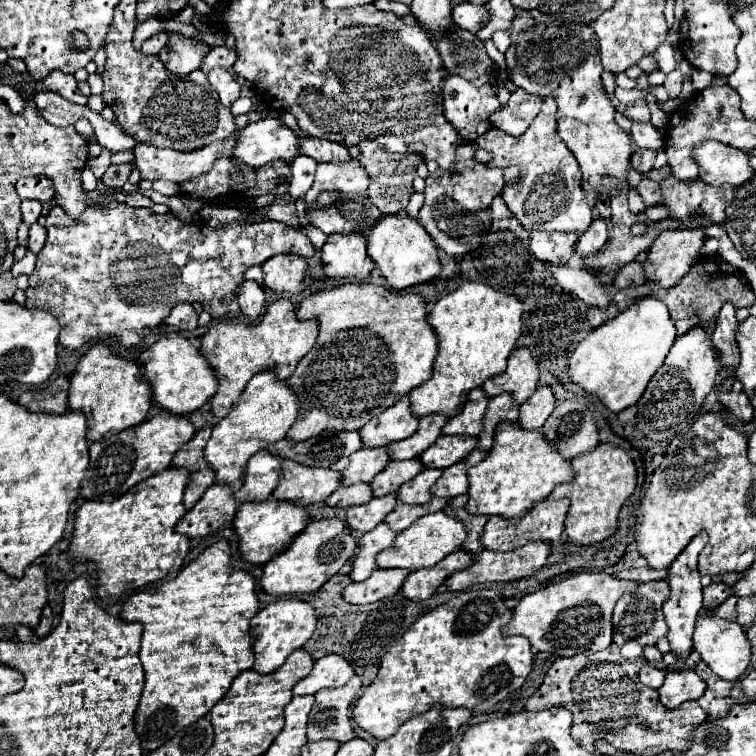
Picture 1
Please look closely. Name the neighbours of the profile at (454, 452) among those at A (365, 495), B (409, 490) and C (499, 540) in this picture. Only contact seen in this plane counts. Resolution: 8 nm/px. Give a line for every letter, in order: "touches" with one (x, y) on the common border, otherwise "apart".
A: apart
B: touches (433, 468)
C: apart

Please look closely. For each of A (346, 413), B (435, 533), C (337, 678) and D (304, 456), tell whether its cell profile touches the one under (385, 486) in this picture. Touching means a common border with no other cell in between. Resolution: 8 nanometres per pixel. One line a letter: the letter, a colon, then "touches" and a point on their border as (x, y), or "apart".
A: apart
B: apart
C: apart
D: apart

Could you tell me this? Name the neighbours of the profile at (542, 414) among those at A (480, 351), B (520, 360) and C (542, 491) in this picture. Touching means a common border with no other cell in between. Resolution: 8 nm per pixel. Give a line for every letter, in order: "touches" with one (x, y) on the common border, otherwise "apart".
A: apart
B: touches (530, 395)
C: touches (527, 429)

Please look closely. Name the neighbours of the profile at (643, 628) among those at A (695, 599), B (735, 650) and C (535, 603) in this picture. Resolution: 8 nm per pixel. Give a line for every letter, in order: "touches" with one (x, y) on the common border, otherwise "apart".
A: touches (666, 624)
B: apart
C: touches (615, 606)

